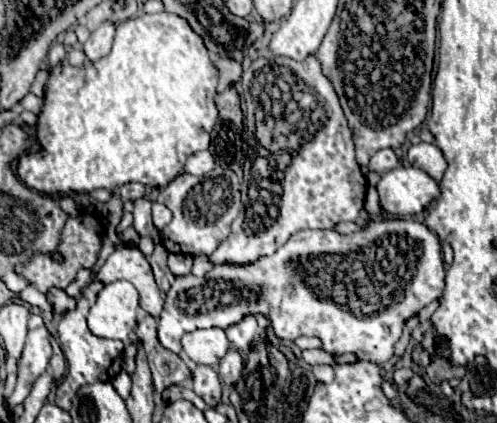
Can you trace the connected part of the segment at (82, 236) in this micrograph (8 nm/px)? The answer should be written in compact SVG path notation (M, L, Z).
M88 212L68 216L66 226L62 228L62 234L60 234L60 244L56 248L56 252L60 254L60 260L56 260L52 252L48 252L48 254L34 252L28 262L16 264L16 274L24 276L28 280L28 284L34 286L36 290L40 290L42 294L48 294L52 288L64 290L68 284L74 282L80 268L92 268L96 264L98 254L102 250L102 232L104 232L104 224L102 224L100 216L94 216Z

